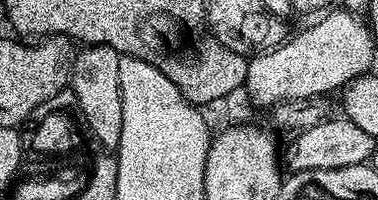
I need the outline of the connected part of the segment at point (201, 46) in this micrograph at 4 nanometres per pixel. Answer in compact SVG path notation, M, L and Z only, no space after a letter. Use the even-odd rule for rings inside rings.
M204 34L188 52L171 52L168 56L154 57L153 62L181 90L181 94L190 104L204 106L214 100L223 100L235 91L242 89L247 82L248 57L237 54L237 50L229 50L229 46L221 46L215 37Z

